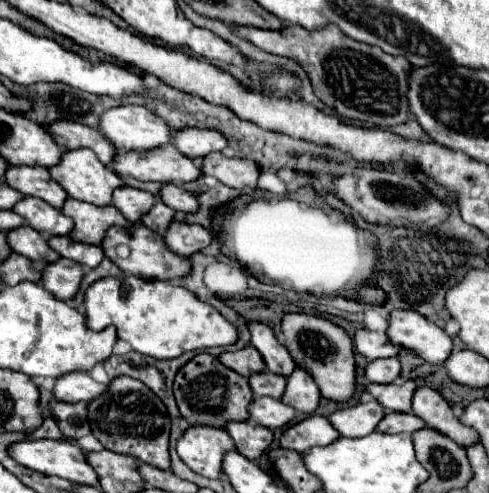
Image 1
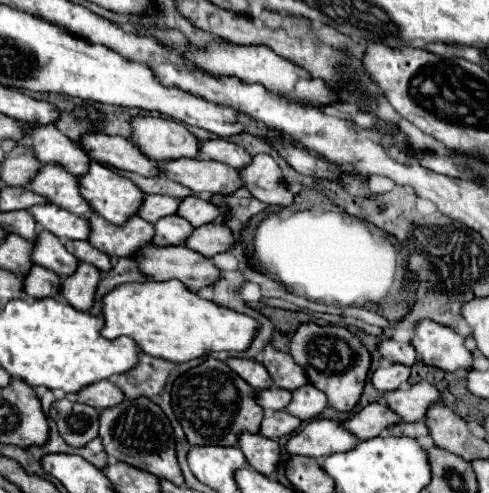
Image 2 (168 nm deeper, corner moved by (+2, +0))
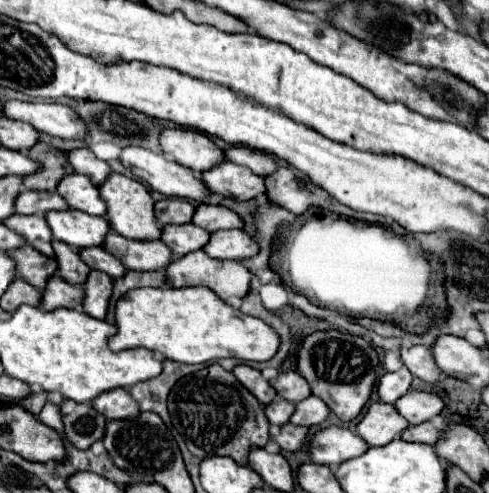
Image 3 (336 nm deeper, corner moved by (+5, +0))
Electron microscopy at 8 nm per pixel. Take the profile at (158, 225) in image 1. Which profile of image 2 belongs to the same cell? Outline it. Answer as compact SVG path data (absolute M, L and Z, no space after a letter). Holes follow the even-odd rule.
M173 214L157 220L153 242L157 246L181 246L191 234L193 234L193 226L185 218Z

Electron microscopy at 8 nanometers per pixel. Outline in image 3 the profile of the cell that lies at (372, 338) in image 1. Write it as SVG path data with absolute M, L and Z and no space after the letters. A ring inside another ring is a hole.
M410 346L410 348L400 348L400 358L402 364L418 378L422 378L428 384L434 384L440 380L440 370L434 364L432 352L428 346Z

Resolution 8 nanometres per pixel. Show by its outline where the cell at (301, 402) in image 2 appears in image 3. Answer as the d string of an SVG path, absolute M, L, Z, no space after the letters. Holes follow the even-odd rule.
M310 394L308 398L304 398L296 404L296 410L294 410L290 422L298 424L298 426L316 426L316 424L322 424L328 414L330 414L328 406L318 396Z

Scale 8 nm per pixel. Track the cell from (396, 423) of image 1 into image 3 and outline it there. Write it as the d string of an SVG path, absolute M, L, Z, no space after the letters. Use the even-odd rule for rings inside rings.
M422 422L418 426L408 426L400 438L406 440L406 442L424 442L424 444L436 444L436 438L438 438L440 430L432 424L432 422Z

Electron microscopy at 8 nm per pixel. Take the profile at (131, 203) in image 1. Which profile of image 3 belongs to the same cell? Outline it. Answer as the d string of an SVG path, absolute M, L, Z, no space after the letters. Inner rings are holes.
M164 198L156 202L156 218L160 224L188 224L194 206L182 198Z

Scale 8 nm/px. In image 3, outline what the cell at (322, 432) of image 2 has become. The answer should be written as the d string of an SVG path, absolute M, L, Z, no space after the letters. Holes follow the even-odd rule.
M330 426L330 428L320 428L314 432L308 444L308 450L310 450L312 462L338 466L342 460L360 456L362 450L366 450L366 446L368 444L352 430Z

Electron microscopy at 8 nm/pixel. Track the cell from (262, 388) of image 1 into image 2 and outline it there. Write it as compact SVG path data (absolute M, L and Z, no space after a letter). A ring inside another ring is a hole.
M269 388L269 390L261 390L257 394L257 404L261 404L261 408L263 410L269 410L269 412L285 410L289 402L291 402L291 392L289 390Z

